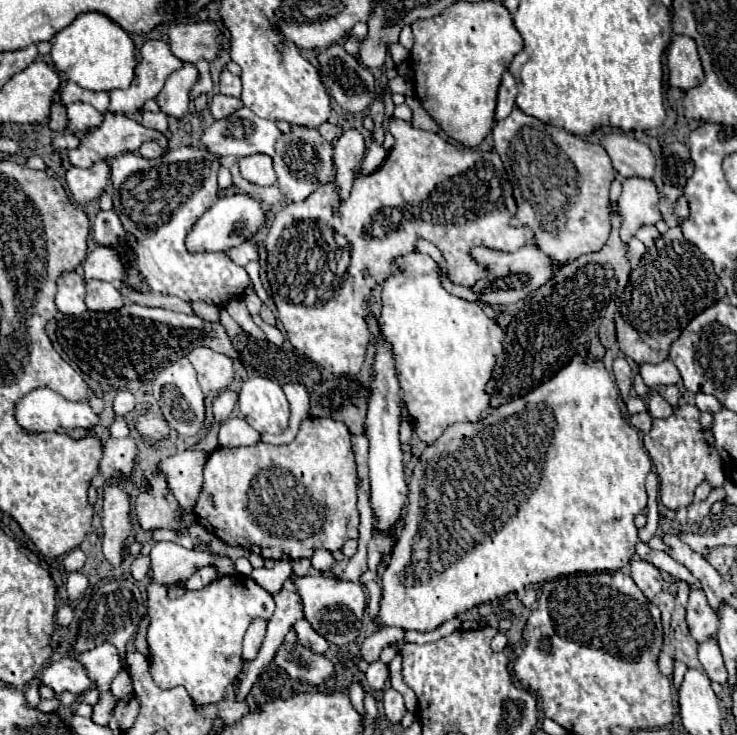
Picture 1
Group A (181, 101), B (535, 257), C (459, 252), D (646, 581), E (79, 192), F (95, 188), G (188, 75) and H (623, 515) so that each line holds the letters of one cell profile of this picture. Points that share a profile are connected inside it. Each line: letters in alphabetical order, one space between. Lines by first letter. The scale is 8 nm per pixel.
A G
B
C
D
E F
H

